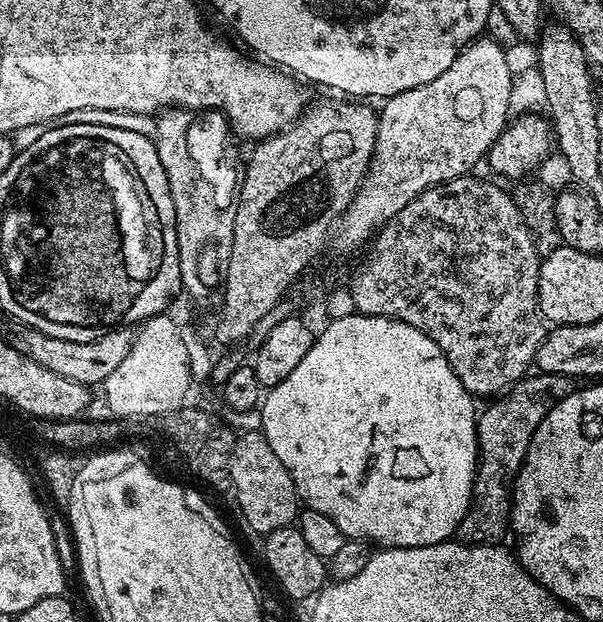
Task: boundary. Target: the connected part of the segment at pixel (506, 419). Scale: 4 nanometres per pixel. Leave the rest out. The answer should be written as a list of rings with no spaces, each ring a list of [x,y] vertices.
[[[537,371],[529,374],[523,380],[513,384],[499,398],[493,399],[488,409],[479,413],[476,422],[476,446],[478,459],[476,461],[476,477],[472,482],[472,501],[466,510],[466,518],[462,518],[458,529],[458,536],[465,544],[500,544],[503,536],[510,532],[510,517],[512,515],[512,485],[516,482],[516,475],[528,458],[528,447],[534,438],[534,430],[546,418],[546,414],[562,398],[566,398],[574,391],[574,380],[571,376],[550,374]]]

